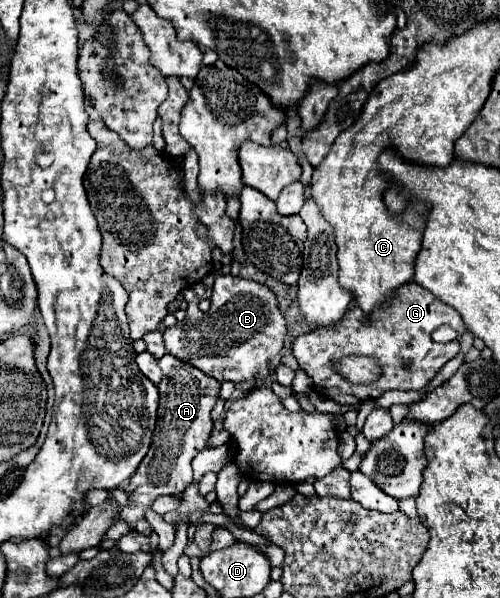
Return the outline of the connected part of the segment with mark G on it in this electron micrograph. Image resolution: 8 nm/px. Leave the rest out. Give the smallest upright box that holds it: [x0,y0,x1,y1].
[293,281,467,405]

